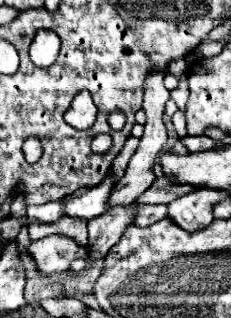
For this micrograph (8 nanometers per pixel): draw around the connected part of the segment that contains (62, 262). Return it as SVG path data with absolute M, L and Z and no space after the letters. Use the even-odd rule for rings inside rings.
M53 234L53 236L31 242L27 252L33 256L41 276L53 276L57 272L69 270L69 264L75 258L85 258L89 250L87 250L87 246L83 246L83 248L77 246L67 236Z

